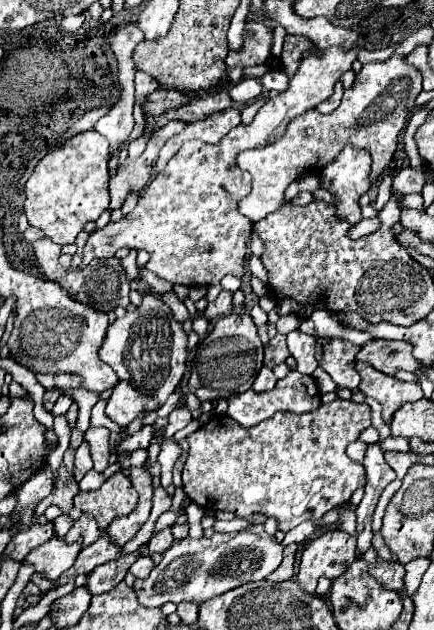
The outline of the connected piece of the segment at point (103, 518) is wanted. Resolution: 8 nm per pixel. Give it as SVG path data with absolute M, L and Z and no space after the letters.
M122 472L110 476L98 490L78 492L74 496L74 506L92 514L102 530L106 530L114 518L130 514L136 508L136 502L138 494L132 488L130 478Z

